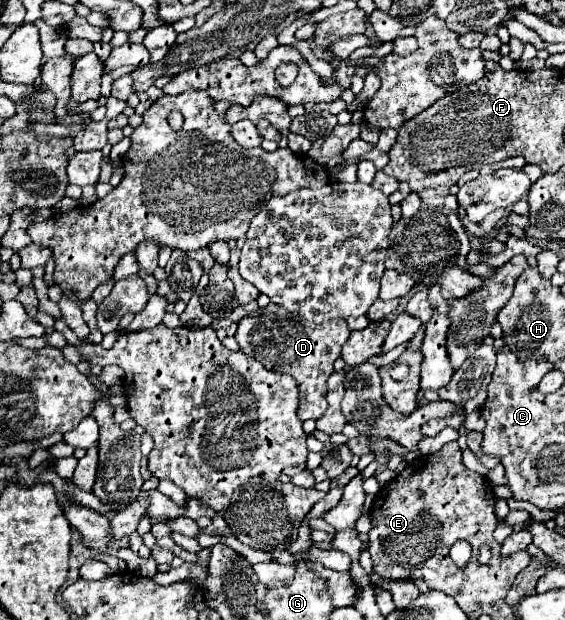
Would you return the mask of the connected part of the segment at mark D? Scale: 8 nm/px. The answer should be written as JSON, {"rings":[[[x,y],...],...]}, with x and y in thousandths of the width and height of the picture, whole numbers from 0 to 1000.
{"rings":[[[476,490],[473,497],[455,500],[444,510],[434,510],[423,519],[416,548],[423,552],[427,565],[437,574],[448,574],[458,581],[469,594],[512,603],[529,619],[529,677],[561,677],[579,661],[575,629],[579,629],[579,610],[589,600],[593,581],[604,574],[604,558],[614,552],[621,532],[611,516],[596,513],[586,519],[572,519],[572,526],[550,526],[540,513],[515,510],[515,503]]]}

